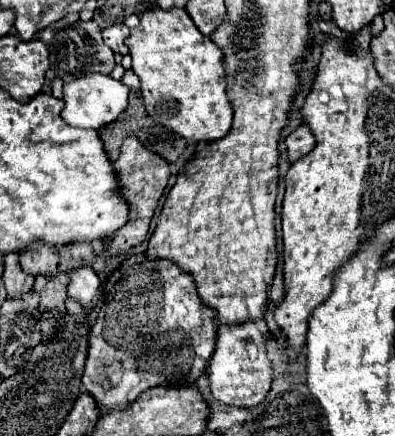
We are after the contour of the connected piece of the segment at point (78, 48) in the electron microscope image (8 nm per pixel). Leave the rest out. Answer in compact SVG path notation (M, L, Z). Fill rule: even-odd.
M75 21L73 25L57 29L55 37L49 43L49 59L51 59L51 71L61 81L71 81L83 77L85 73L95 73L95 71L109 75L115 67L113 51L103 43L101 29L95 21Z

